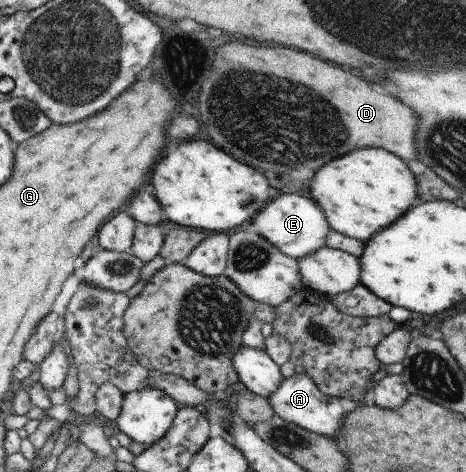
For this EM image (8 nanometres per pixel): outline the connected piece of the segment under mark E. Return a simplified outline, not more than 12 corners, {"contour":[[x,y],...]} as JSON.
{"contour":[[280,195],[250,223],[285,255],[326,247],[327,215],[310,195]]}

